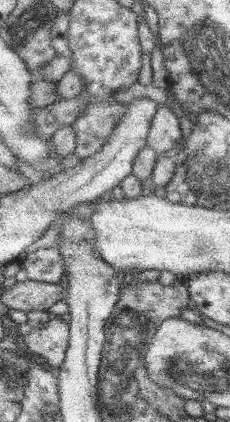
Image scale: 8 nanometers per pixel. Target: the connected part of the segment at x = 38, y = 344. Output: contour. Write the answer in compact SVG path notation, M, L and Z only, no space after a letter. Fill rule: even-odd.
M51 316L43 328L35 328L20 337L27 352L41 356L54 371L64 364L71 338L69 324Z

